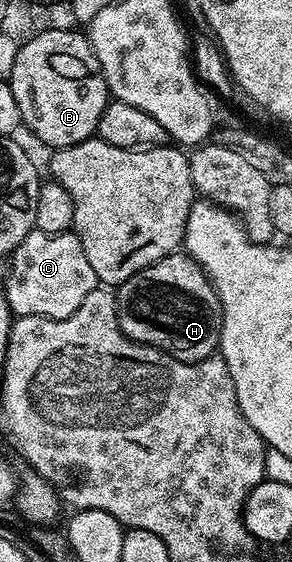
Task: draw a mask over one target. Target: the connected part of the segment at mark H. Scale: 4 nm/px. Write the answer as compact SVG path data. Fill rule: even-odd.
M177 250L163 256L158 262L138 270L125 284L115 289L116 313L118 326L122 334L126 334L134 342L169 352L187 364L213 355L219 349L222 334L222 306L210 278L202 270L202 266L195 258L183 250Z

